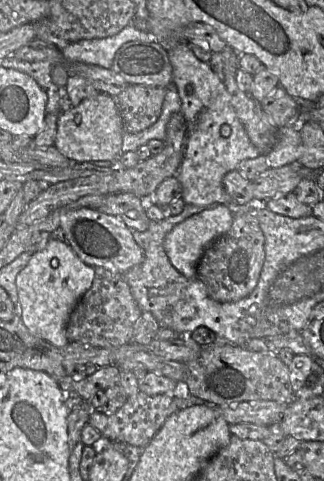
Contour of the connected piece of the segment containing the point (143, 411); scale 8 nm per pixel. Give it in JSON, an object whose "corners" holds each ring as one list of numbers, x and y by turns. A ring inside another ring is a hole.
{"corners":[[139,391,135,396,128,397,126,404,114,414,109,415,94,409,88,423,111,442,127,443,144,448,158,433,167,418,176,410,174,395,149,396]]}

